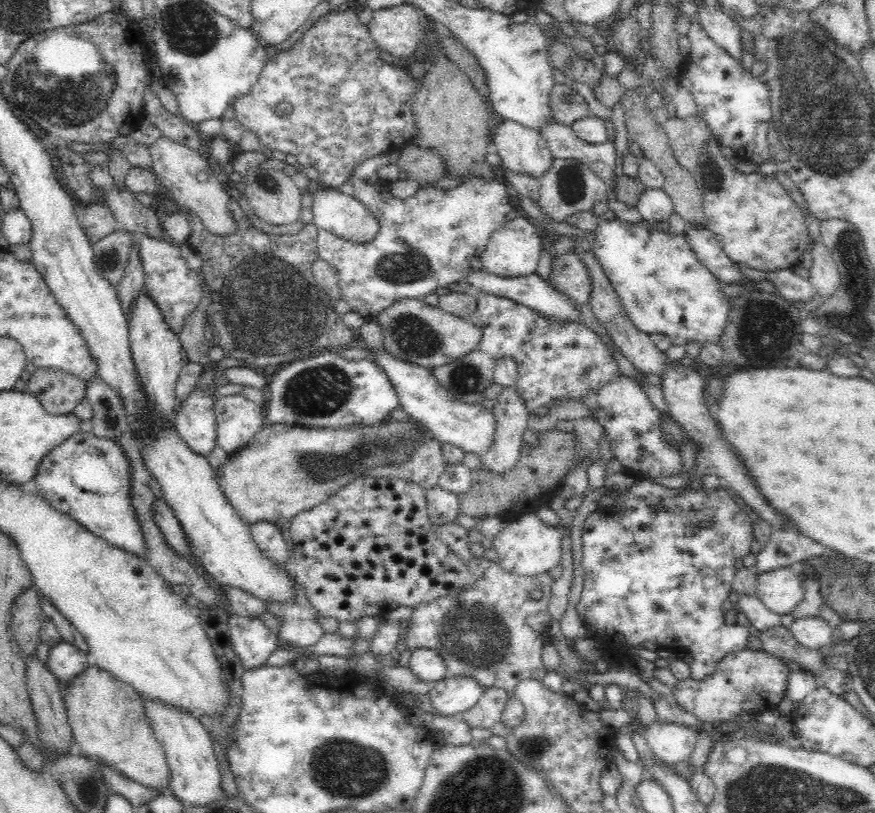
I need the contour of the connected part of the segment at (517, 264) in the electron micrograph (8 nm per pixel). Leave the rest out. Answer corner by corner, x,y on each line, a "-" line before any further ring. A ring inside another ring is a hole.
520,212
517,218
505,221
498,230
492,232
478,264
487,273
500,277
516,278
537,273
542,238
537,226

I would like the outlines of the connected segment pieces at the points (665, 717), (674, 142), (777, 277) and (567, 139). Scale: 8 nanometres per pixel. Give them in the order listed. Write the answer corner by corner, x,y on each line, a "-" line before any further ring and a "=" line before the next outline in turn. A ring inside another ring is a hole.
653,678
650,687
660,695
660,699
653,702
653,707
656,712
655,721
659,724
663,722
679,723
687,727
692,727
697,724
704,724
704,720
700,720
698,716
686,712
675,700
673,691
=
701,116
688,117
684,120
669,117
663,124
663,128
678,163
688,171
694,172
697,167
698,152
711,134
706,121
=
793,267
770,271
767,278
775,284
776,292
786,301
808,303
816,295
810,279
794,274
=
556,121
541,130
548,148
556,159
572,159
586,164
604,181
608,194
615,194
618,175
614,173
616,151
611,140
602,144
590,144
580,140
568,125

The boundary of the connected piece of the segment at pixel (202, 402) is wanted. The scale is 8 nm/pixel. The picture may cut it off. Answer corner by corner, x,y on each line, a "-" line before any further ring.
222,381
216,389
194,389
190,396
178,405
175,412
175,428
180,439
192,451
208,458
217,445
216,396
243,394
245,384

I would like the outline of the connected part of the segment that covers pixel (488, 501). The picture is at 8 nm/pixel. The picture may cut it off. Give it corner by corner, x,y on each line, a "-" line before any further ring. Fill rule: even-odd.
542,432
540,444
532,447
524,443
516,466
505,475
496,475
488,469
471,472
471,487
466,494
459,494
459,509
462,515
474,518
497,516
510,519
520,514
534,513
549,502
565,474
573,468
577,456
578,440
571,432

